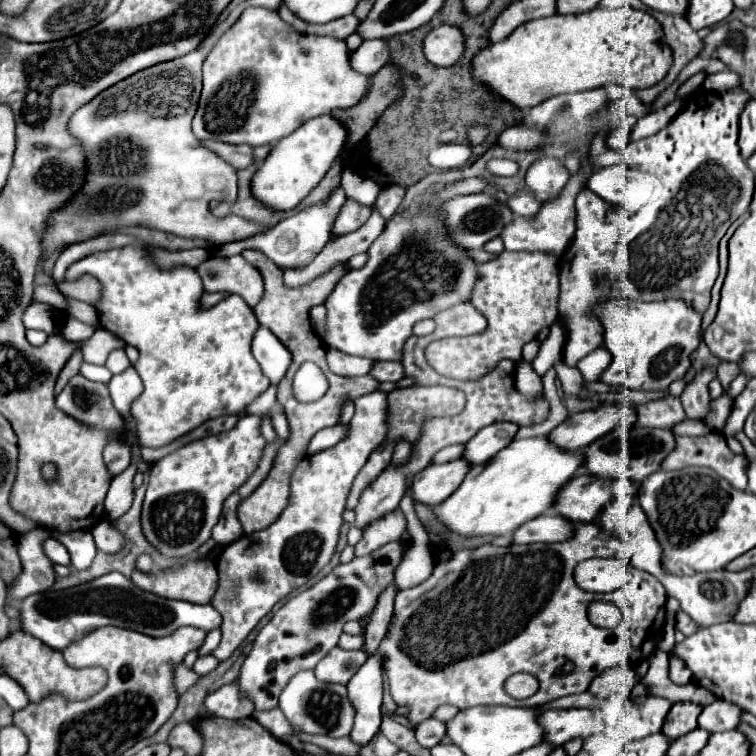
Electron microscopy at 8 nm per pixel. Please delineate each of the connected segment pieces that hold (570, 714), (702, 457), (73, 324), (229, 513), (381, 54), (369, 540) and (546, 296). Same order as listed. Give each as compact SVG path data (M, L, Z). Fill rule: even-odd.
M567 708L567 710L547 710L541 714L539 722L545 728L545 742L563 746L571 738L589 738L599 732L601 720L595 720L591 708Z
M713 432L707 438L677 436L677 446L663 462L663 470L681 470L685 466L707 466L729 480L735 488L747 488L747 472L743 472L745 458L733 454L725 438Z
M73 318L65 320L65 322L63 322L63 328L61 328L61 334L63 334L68 341L72 342L86 340L93 336L93 332L95 332L95 328L91 328L91 326L85 324L85 322L73 320Z
M233 492L225 504L223 504L223 512L221 518L217 522L217 526L213 528L213 538L217 544L231 544L235 540L239 540L243 536L243 526L237 518L237 508L241 504L241 496L237 492Z
M385 38L377 40L365 40L353 54L351 64L357 72L363 72L365 76L373 76L379 68L383 68L389 62L389 46Z
M397 508L395 512L389 512L383 516L383 520L377 520L369 528L363 530L363 540L355 546L355 556L367 556L375 550L379 550L383 544L401 540L403 532L407 530L407 522L403 512Z
M501 252L497 260L479 266L479 278L471 304L487 318L489 326L479 336L443 338L427 346L427 362L443 376L457 380L477 380L493 370L503 358L521 358L523 344L537 338L543 328L558 319L560 292L557 258L551 254Z

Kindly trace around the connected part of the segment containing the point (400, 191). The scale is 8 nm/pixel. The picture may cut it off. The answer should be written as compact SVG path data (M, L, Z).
M399 184L389 186L379 194L379 200L375 202L375 206L379 208L379 212L385 220L389 220L397 212L403 196L405 196L405 186L399 186Z

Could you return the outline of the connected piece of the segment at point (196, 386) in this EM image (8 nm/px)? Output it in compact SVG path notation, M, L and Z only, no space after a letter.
M145 244L99 254L95 252L75 262L65 272L65 280L75 280L83 274L93 274L103 286L103 296L97 304L101 326L139 350L135 370L143 380L143 392L131 404L131 416L137 422L138 441L142 447L165 446L211 418L239 414L251 400L267 390L269 378L263 374L259 362L251 354L251 340L259 322L253 308L247 306L241 296L233 294L211 308L201 308L201 296L205 290L197 272L185 266L169 272L159 270L149 260Z

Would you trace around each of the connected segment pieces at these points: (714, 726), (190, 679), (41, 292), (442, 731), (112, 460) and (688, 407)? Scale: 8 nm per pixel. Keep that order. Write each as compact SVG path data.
M717 698L713 704L705 706L701 716L699 716L699 726L709 732L725 732L725 730L735 730L741 724L741 714L743 708Z
M179 662L175 666L175 670L173 670L173 686L175 686L177 696L185 694L197 682L199 682L199 674L195 674L193 670L189 670L183 662Z
M51 286L36 287L33 299L38 302L49 304L59 311L63 311L68 307L62 294Z
M427 718L423 720L417 728L415 728L415 734L417 734L417 742L425 748L433 748L435 744L439 744L443 740L443 736L447 734L447 726L443 722L439 722L437 718Z
M115 440L103 450L103 460L105 460L105 468L115 478L123 470L129 468L129 464L131 464L131 450L129 450L129 446L123 440Z
M703 370L693 382L687 384L685 392L681 394L681 402L683 402L687 418L691 418L691 420L705 420L705 416L709 414L711 396L707 392L707 384L713 378L715 378L713 370Z

